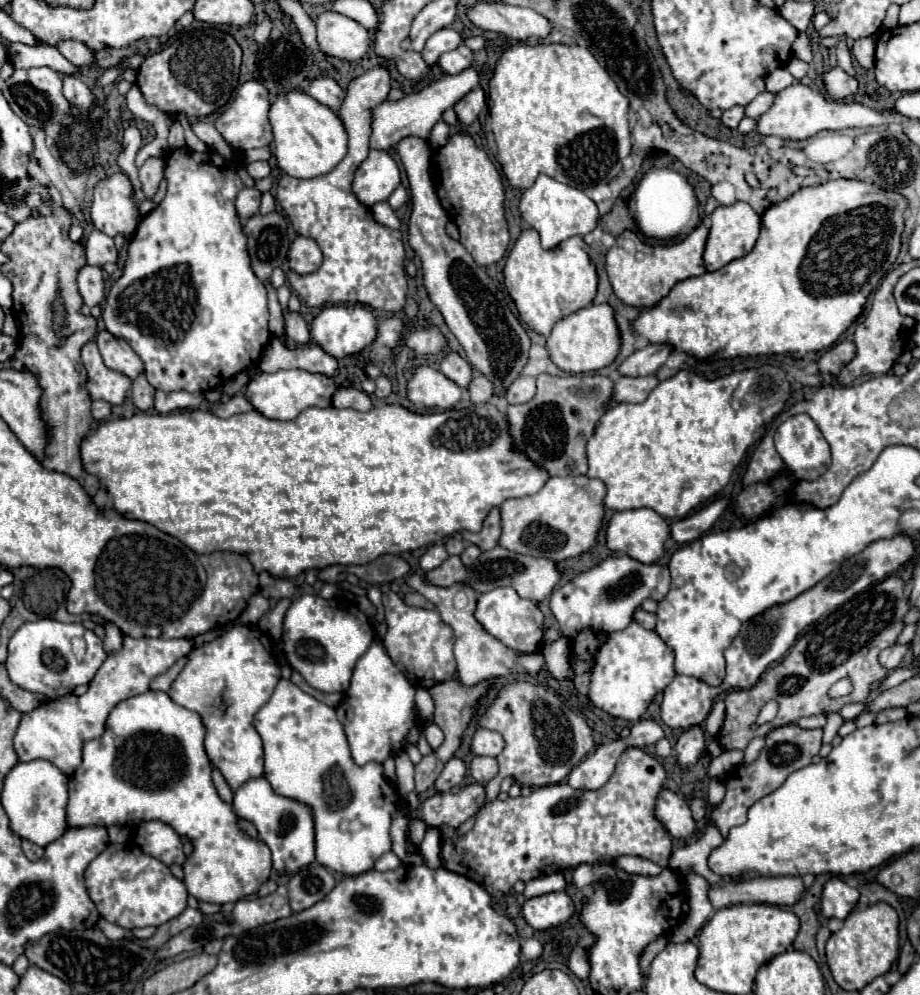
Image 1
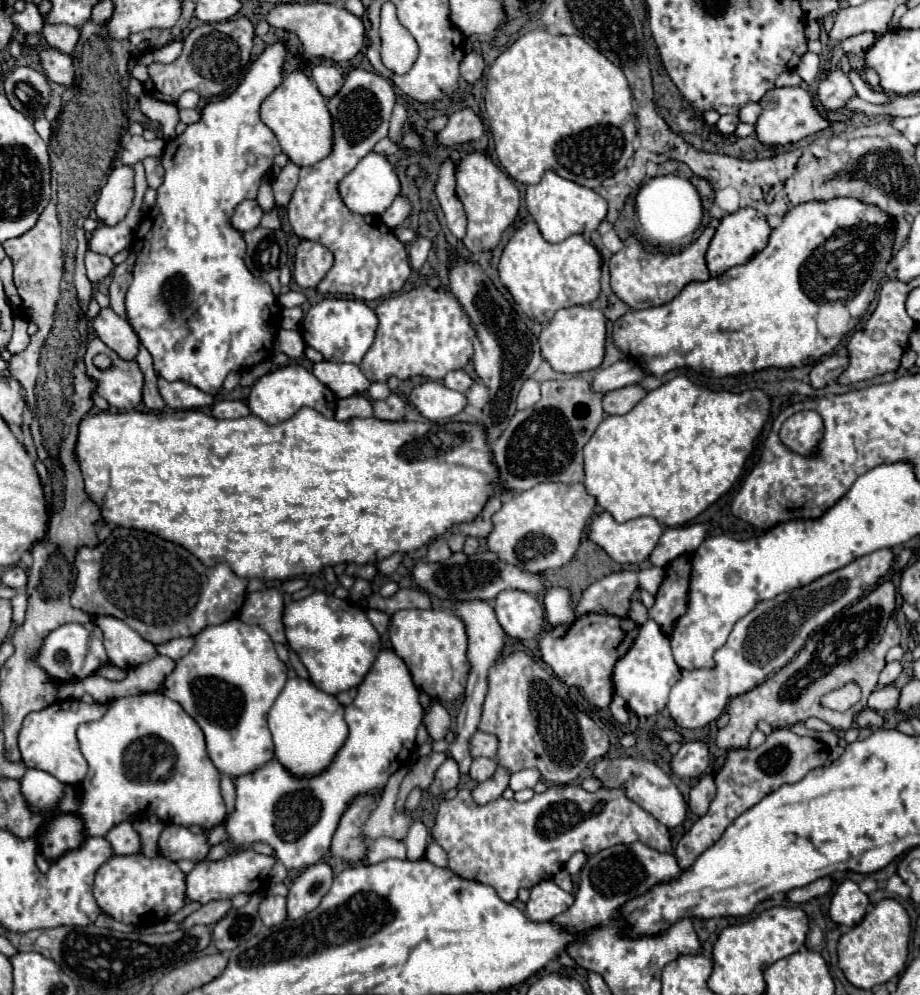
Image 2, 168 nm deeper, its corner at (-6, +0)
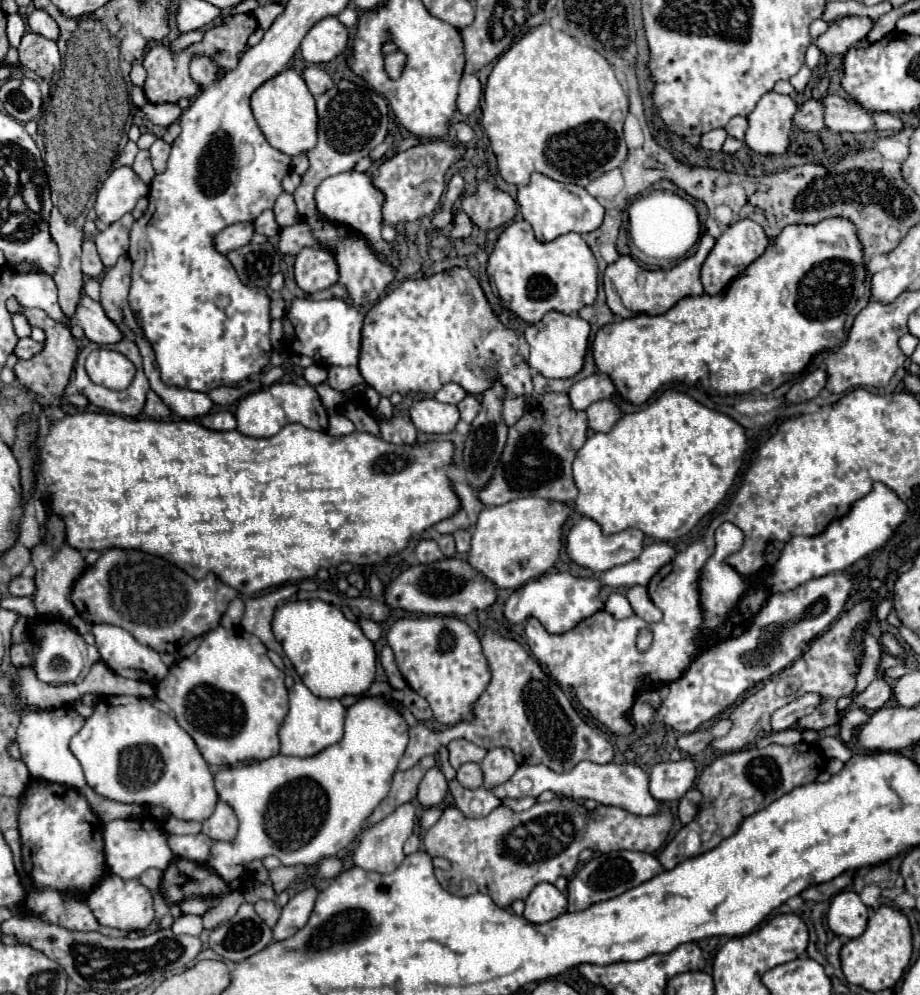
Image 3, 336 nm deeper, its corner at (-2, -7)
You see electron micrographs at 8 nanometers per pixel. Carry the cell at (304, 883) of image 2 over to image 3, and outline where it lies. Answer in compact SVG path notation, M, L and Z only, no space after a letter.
M314 887L300 891L296 897L288 901L288 905L282 909L282 915L274 927L274 941L284 941L292 937L304 923L308 921L318 891Z

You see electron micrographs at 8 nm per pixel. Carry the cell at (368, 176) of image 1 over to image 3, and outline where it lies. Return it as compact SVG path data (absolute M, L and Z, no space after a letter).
M346 171L340 175L332 175L328 179L324 179L318 187L316 187L316 209L320 211L320 215L324 215L330 221L342 221L352 225L354 229L358 229L366 239L368 245L372 247L372 251L376 251L376 257L382 263L392 265L392 247L382 239L380 229L382 229L382 193L372 185L370 177L366 173L358 173L358 171Z

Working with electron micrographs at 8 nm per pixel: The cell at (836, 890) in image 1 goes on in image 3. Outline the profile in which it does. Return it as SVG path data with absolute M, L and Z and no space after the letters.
M842 891L832 899L830 911L828 911L828 927L842 937L858 937L864 933L868 925L868 909L860 901L858 893L854 891Z

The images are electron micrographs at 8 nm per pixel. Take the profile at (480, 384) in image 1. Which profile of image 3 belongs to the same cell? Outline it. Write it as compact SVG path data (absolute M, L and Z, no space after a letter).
M466 395L460 403L458 403L458 411L460 411L460 419L466 421L466 423L472 423L474 417L478 415L480 411L480 403L474 395Z

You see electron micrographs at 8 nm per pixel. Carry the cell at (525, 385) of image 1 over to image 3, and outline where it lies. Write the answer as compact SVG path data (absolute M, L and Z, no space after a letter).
M506 395L504 397L504 403L502 403L502 415L504 415L504 423L510 427L514 425L522 415L524 415L524 409L526 409L526 401L522 397L514 397L514 395Z

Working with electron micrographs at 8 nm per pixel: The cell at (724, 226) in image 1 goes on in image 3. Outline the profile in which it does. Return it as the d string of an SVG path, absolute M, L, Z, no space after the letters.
M744 219L744 221L738 221L734 225L730 225L718 239L716 239L716 245L714 249L710 251L708 259L704 261L702 265L702 285L704 285L704 293L706 295L718 295L722 291L726 291L726 287L752 263L756 261L768 247L768 237L764 233L764 229L750 221L750 219Z

